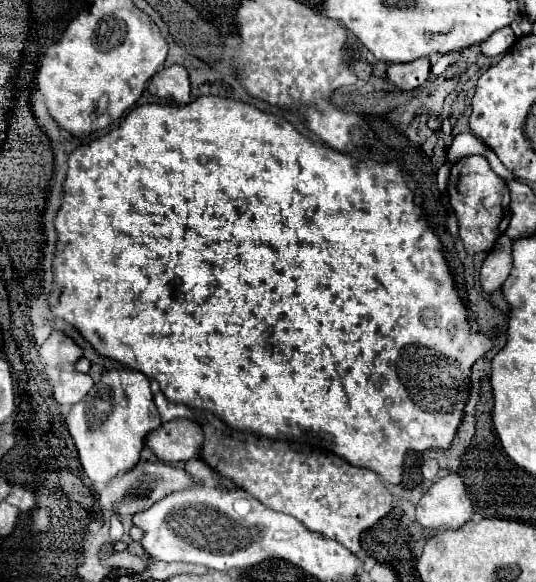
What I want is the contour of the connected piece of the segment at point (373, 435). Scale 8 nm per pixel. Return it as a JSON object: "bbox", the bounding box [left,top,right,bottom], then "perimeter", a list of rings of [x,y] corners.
{"bbox":[48,95,492,485],"perimeter":[[[214,95],[198,97],[188,105],[156,105],[156,103],[140,105],[136,109],[132,109],[120,121],[120,125],[114,127],[104,137],[94,139],[92,143],[80,145],[78,149],[74,149],[74,153],[70,155],[70,167],[68,167],[68,175],[64,181],[64,201],[54,219],[58,241],[56,241],[56,255],[54,255],[54,283],[52,283],[52,295],[48,297],[48,305],[52,307],[52,315],[70,323],[72,327],[76,327],[78,333],[92,345],[92,349],[98,355],[110,357],[110,359],[126,365],[132,371],[136,369],[136,371],[144,373],[148,379],[156,379],[160,383],[162,393],[166,395],[166,399],[170,403],[182,403],[196,411],[208,411],[208,413],[216,415],[220,421],[224,421],[230,429],[238,429],[244,433],[256,433],[258,437],[276,439],[276,437],[306,435],[310,439],[322,439],[322,443],[326,443],[326,449],[330,449],[338,457],[346,459],[352,465],[368,467],[374,473],[378,473],[384,481],[396,485],[402,479],[402,459],[408,451],[424,451],[424,449],[432,449],[432,447],[448,449],[450,447],[452,437],[454,437],[454,433],[460,425],[462,413],[464,413],[462,409],[464,409],[464,401],[468,397],[470,367],[476,361],[476,357],[480,357],[482,353],[486,353],[492,347],[492,343],[480,333],[476,333],[476,335],[470,333],[470,327],[466,321],[466,309],[458,297],[458,291],[450,277],[448,265],[442,257],[440,241],[434,235],[434,231],[430,229],[422,211],[414,205],[414,197],[412,197],[410,189],[406,187],[398,165],[396,163],[372,163],[372,161],[356,163],[356,159],[330,148],[312,131],[310,131],[312,137],[310,135],[306,137],[302,131],[298,131],[296,125],[292,123],[292,115],[296,115],[295,113],[276,107],[271,107],[271,110],[271,112],[262,111],[252,103],[214,97]]]}

